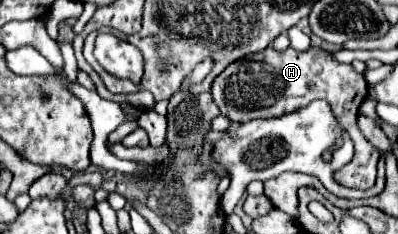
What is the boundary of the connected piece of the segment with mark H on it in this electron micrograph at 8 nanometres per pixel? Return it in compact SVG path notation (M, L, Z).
M273 46L259 54L249 54L227 66L211 86L213 100L221 114L231 122L249 122L257 118L279 118L305 108L313 100L327 100L341 130L351 134L355 144L353 160L334 173L335 180L349 188L369 189L376 180L379 152L359 134L357 114L361 102L367 98L367 82L363 74L357 74L351 64L341 64L331 52L323 48L309 48L297 52L287 48L277 52Z

